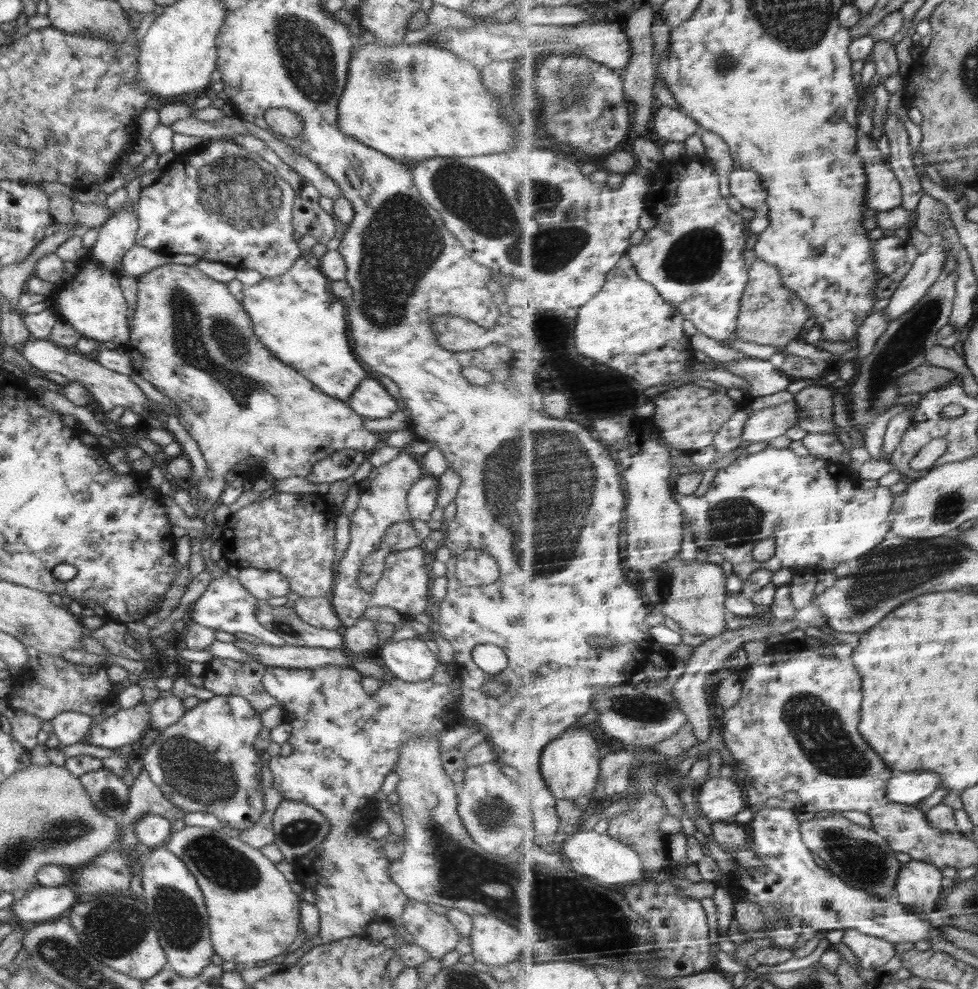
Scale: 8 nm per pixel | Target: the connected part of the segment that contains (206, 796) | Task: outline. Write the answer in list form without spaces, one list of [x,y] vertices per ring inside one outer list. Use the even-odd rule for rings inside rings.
[[[231,693],[214,695],[209,700],[199,700],[196,706],[185,711],[176,724],[159,730],[152,743],[145,746],[146,752],[140,762],[164,797],[177,807],[188,813],[211,812],[224,826],[246,830],[256,824],[265,811],[263,796],[259,790],[262,781],[260,755],[254,746],[262,729],[260,713],[250,705],[248,699]]]

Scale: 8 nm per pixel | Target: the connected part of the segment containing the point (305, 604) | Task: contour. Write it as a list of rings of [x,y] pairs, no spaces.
[[[300,597],[295,602],[294,612],[306,623],[323,629],[342,629],[342,622],[327,597]]]

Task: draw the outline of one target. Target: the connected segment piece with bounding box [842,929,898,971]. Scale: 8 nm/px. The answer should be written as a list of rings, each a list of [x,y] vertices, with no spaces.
[[[846,929],[845,931],[842,942],[861,959],[861,968],[876,971],[898,955],[897,944],[864,934],[858,929]]]

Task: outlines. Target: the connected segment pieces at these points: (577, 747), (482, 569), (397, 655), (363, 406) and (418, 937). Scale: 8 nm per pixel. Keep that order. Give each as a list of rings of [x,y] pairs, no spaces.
[[[585,726],[570,728],[555,741],[550,742],[548,748],[544,749],[542,757],[543,779],[549,784],[557,799],[576,800],[580,796],[590,797],[600,784],[602,761],[600,744],[592,731]]]
[[[464,550],[457,557],[456,577],[469,587],[489,586],[498,580],[500,570],[490,554],[482,550]]]
[[[414,637],[400,641],[383,641],[375,656],[382,657],[389,676],[403,682],[425,682],[432,679],[438,660],[426,643]]]
[[[372,378],[362,379],[348,401],[348,406],[358,417],[371,420],[392,416],[400,409],[399,405],[381,382]]]
[[[406,902],[399,923],[414,937],[412,943],[426,950],[431,958],[441,960],[460,945],[461,937],[447,916],[436,914],[424,902]]]

